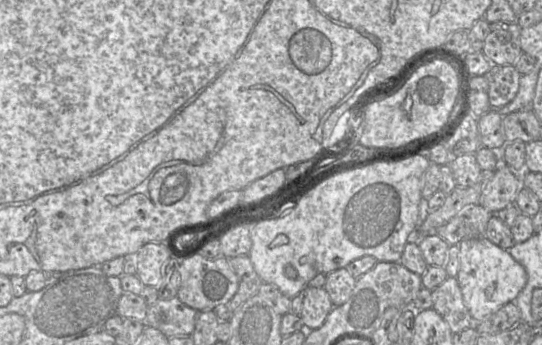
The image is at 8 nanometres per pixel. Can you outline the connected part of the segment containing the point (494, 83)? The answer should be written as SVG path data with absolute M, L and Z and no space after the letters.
M492 65L485 75L491 109L508 104L519 89L521 74L514 65Z

